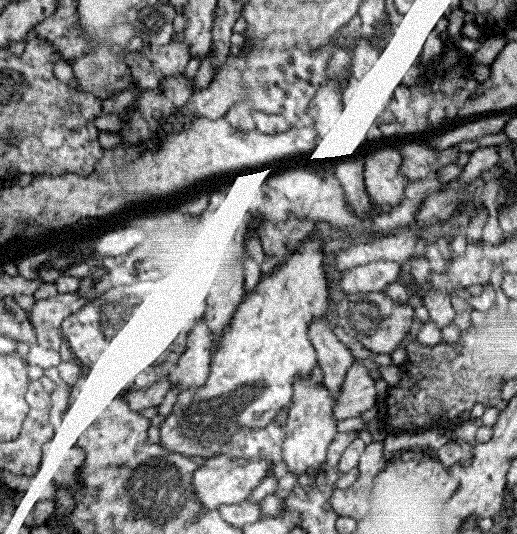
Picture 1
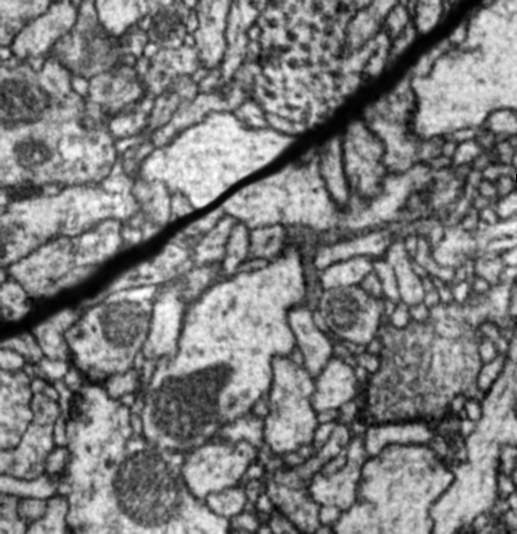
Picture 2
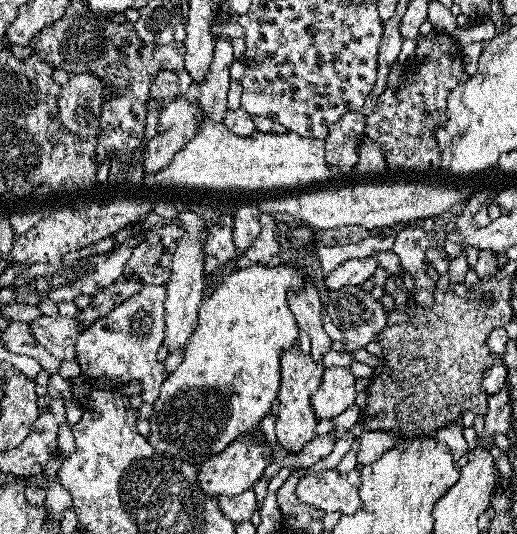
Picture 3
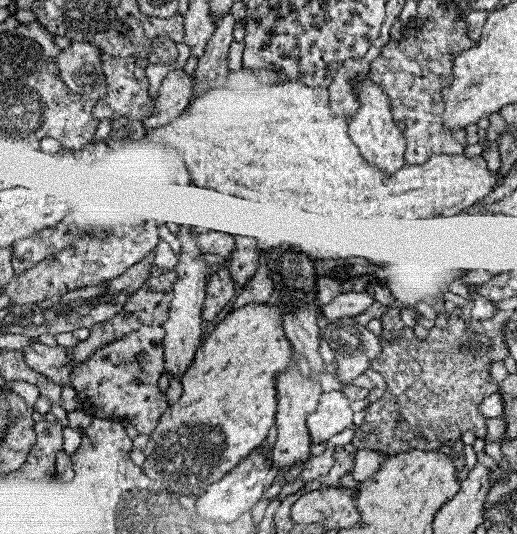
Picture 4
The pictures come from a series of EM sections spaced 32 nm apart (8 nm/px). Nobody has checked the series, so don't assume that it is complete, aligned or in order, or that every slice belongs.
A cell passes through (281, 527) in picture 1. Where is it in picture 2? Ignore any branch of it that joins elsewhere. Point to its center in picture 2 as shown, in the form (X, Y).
(249, 520)

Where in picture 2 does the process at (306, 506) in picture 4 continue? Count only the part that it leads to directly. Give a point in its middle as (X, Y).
(337, 490)

